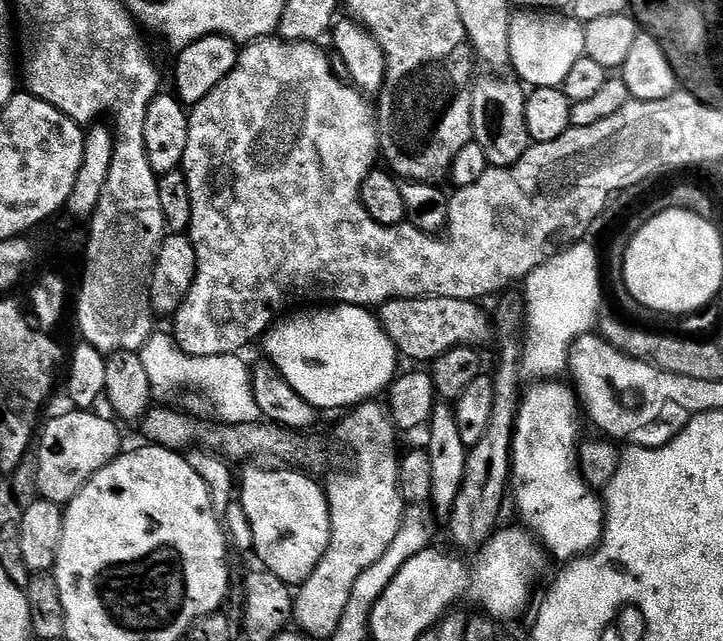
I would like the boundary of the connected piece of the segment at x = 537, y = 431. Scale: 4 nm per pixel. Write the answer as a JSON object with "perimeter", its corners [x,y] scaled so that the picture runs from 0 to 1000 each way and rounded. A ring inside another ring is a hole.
{"perimeter":[[[755,590],[750,601],[723,613],[719,643],[725,657],[730,658],[733,680],[733,708],[730,727],[725,733],[728,752],[714,761],[711,783],[714,796],[723,814],[739,828],[744,830],[751,846],[761,855],[772,874],[786,877],[801,869],[808,869],[828,850],[835,830],[837,782],[827,777],[809,747],[802,746],[802,649],[805,637],[795,607],[772,596],[769,590]]]}

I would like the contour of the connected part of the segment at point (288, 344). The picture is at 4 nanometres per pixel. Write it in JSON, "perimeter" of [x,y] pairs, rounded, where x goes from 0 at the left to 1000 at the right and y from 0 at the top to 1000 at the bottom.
{"perimeter":[[[470,484],[473,487],[443,487],[438,493],[409,493],[400,505],[393,505],[387,513],[372,516],[371,549],[375,566],[382,569],[383,577],[401,596],[408,608],[423,629],[433,630],[440,640],[448,637],[485,638],[520,621],[526,610],[539,607],[544,594],[550,587],[548,577],[548,548],[550,538],[530,504],[526,505],[509,484]]]}

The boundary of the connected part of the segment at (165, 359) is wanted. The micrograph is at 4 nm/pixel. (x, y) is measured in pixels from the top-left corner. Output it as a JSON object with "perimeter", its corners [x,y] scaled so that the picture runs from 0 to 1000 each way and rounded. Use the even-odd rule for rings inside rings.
{"perimeter":[[[213,515],[191,554],[217,607],[227,615],[254,612],[252,627],[266,647],[295,655],[299,665],[340,665],[364,654],[349,612],[347,569],[328,551],[263,555],[249,543],[239,520]]]}

